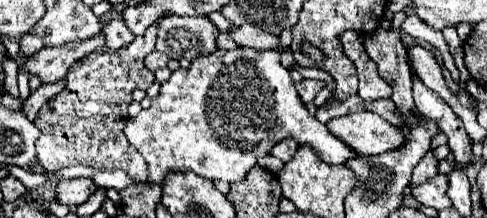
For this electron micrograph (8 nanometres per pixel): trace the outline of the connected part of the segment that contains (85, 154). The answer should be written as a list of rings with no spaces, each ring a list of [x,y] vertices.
[[[151,24],[151,28],[147,28],[147,32],[143,36],[137,36],[133,40],[133,44],[129,44],[127,48],[121,48],[119,52],[115,52],[115,50],[93,52],[91,56],[87,56],[79,64],[71,66],[71,70],[67,74],[67,88],[59,96],[51,98],[39,110],[39,114],[35,118],[35,126],[41,130],[41,136],[37,138],[37,158],[39,158],[39,164],[47,172],[57,172],[61,168],[69,168],[69,166],[77,166],[77,164],[91,166],[91,168],[97,168],[97,170],[121,168],[133,182],[145,184],[145,180],[149,176],[147,162],[127,142],[127,138],[123,134],[123,128],[125,128],[125,124],[129,120],[127,108],[131,104],[131,92],[135,88],[149,88],[155,82],[155,74],[145,68],[143,60],[155,48],[157,30],[159,30],[159,24]]]

